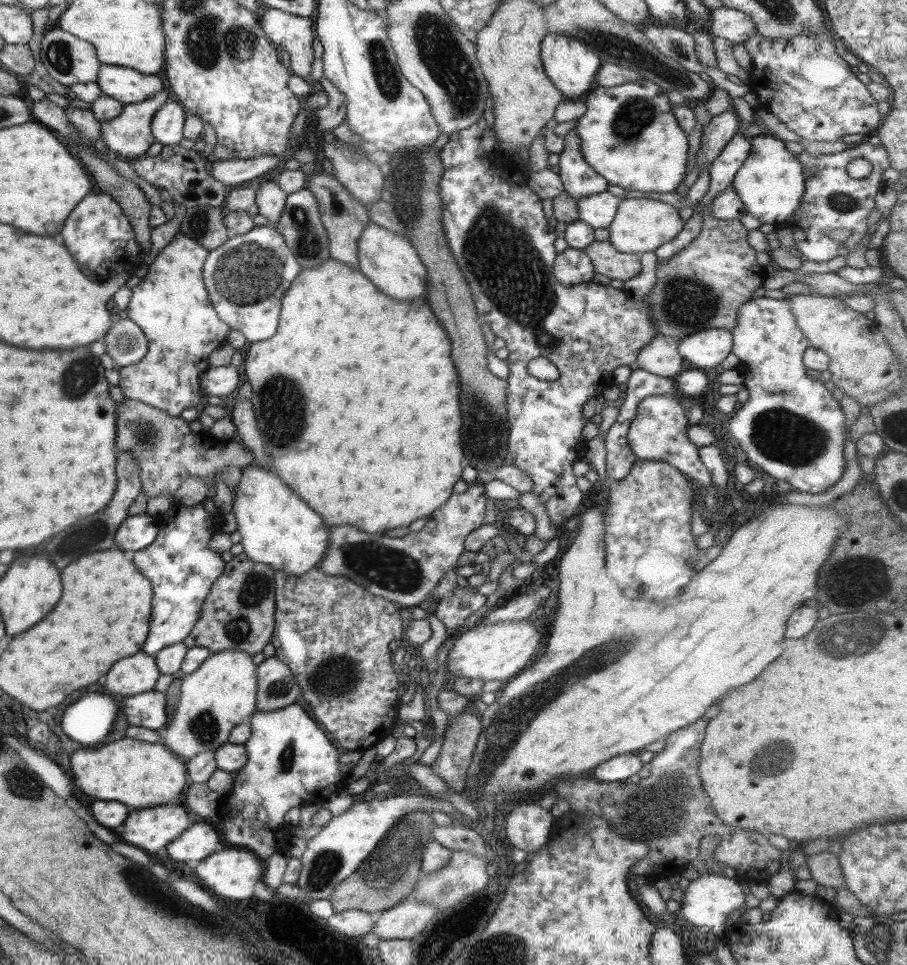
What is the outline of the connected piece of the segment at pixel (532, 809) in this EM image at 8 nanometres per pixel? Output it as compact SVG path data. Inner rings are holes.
M535 803L517 805L514 810L499 814L499 819L505 818L503 834L508 837L512 846L534 853L544 847L551 838L555 818L550 811Z

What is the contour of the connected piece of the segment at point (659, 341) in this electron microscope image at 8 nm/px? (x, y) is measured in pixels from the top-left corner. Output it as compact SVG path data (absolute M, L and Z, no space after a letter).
M659 335L642 348L637 364L641 370L670 379L676 378L688 367L679 354L679 344Z

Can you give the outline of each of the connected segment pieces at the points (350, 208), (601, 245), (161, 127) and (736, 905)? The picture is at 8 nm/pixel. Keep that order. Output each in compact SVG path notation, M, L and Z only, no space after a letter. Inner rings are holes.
M316 170L307 180L307 188L314 193L322 219L322 224L326 228L329 236L330 256L338 262L348 264L350 268L358 268L358 238L362 236L362 230L368 222L367 207L356 200L346 186L340 184L340 180L325 170Z
M595 240L584 252L590 257L595 272L610 279L626 281L642 272L640 254L618 252L609 240Z
M175 99L166 101L152 119L151 132L163 146L179 144L184 138L183 128L187 111Z
M708 870L686 888L677 918L694 926L708 926L722 932L723 925L731 912L738 910L746 902L746 892L737 879L725 877L719 870Z

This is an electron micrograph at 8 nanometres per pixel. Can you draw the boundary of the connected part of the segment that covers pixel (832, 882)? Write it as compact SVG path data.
M825 851L807 857L807 868L812 879L825 887L838 889L845 886L845 879L841 870L839 857Z

